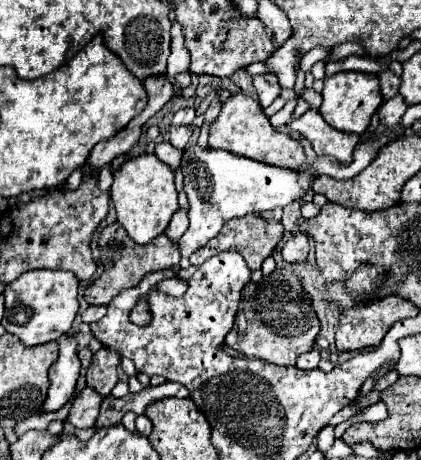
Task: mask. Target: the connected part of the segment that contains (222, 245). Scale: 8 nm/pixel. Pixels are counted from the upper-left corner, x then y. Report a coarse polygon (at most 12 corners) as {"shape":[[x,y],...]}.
{"shape":[[248,214],[212,238],[216,252],[236,250],[260,270],[284,228]]}

